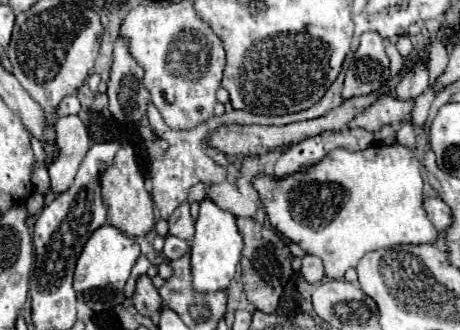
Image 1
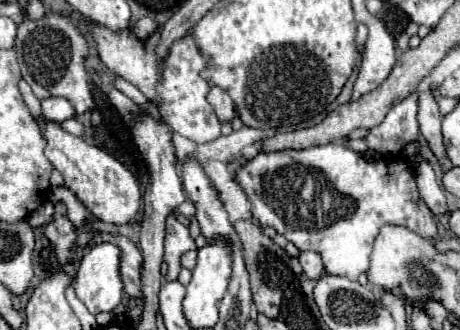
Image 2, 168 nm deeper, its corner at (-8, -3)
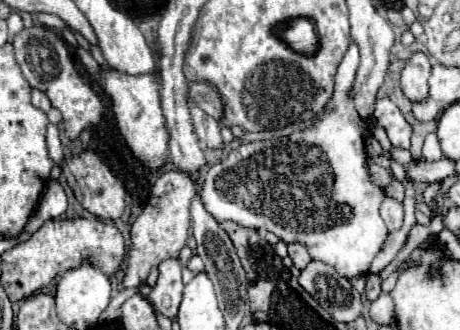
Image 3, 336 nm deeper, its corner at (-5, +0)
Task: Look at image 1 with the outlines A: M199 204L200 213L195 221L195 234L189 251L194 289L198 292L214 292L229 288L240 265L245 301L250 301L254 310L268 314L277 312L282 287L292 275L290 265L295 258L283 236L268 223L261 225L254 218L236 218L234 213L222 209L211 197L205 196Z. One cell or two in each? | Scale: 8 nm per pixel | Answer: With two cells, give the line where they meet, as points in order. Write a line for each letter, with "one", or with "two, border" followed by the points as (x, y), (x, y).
A: two, border (237, 218), (236, 224), (243, 243), (240, 264)

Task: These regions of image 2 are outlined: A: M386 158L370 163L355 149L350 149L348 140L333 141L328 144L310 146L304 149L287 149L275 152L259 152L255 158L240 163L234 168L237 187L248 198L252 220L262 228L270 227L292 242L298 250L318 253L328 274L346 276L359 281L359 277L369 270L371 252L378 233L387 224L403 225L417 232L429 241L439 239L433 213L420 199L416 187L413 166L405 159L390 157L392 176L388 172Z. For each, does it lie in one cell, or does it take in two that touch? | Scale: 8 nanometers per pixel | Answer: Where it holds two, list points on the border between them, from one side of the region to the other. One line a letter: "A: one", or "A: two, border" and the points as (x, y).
A: one

